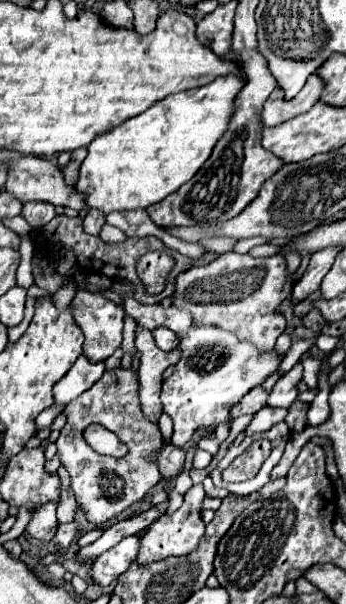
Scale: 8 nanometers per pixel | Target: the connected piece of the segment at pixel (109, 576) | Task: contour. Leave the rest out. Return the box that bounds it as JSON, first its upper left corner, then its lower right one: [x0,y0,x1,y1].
[90,533,140,587]

